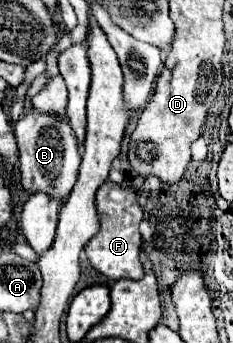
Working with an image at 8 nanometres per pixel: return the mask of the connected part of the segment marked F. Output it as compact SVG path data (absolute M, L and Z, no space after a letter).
M105 181L97 189L97 215L101 229L99 233L85 245L85 253L93 265L95 271L105 275L111 281L117 279L141 279L143 277L143 265L139 259L141 253L141 233L139 223L143 219L143 211L137 205L137 197L131 189L121 187L113 181Z

